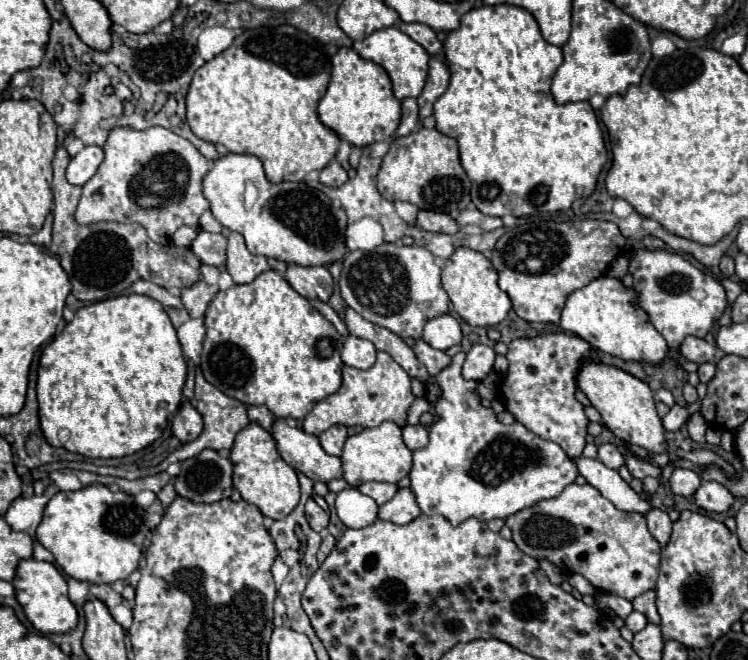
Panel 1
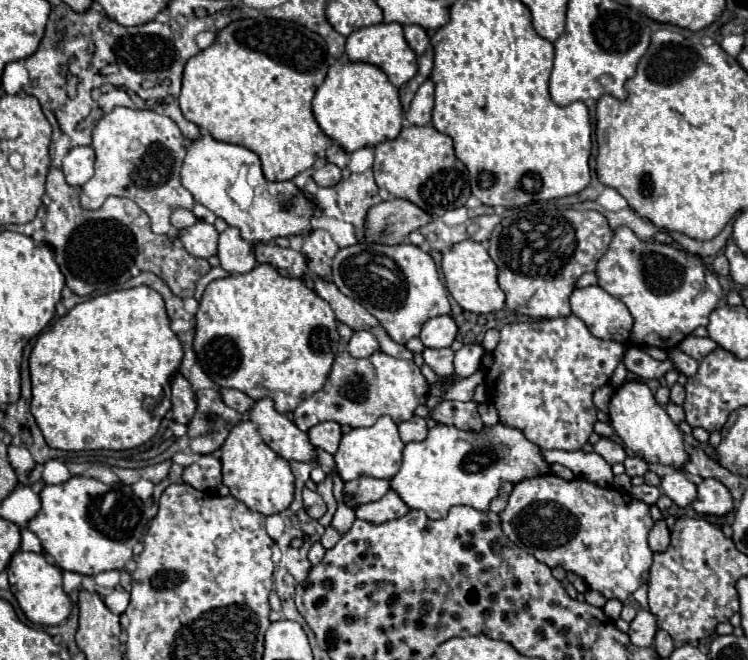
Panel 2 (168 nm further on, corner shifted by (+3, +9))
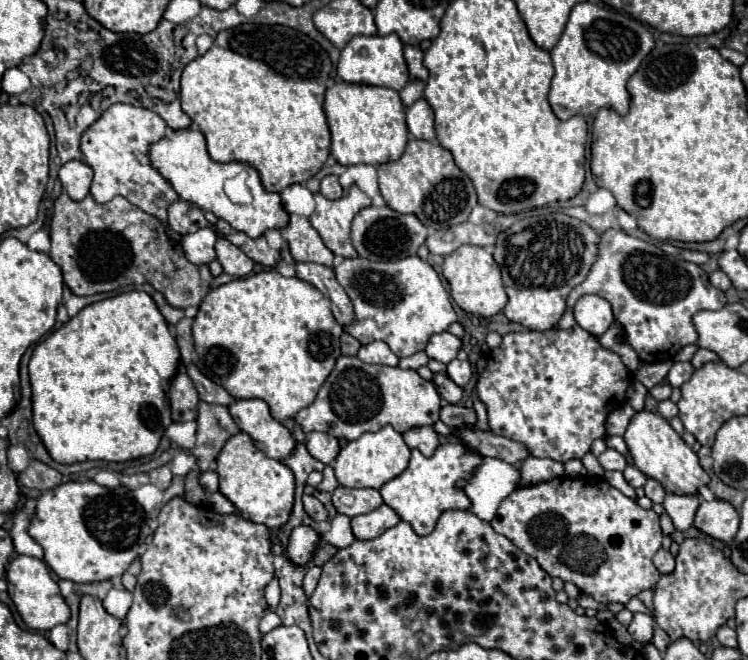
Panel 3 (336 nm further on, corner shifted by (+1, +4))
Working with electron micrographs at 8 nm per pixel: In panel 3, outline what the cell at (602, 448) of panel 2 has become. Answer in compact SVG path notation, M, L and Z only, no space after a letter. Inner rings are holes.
M606 449L602 455L598 455L598 461L604 469L616 469L616 471L624 471L626 467L626 459L624 455L620 455L614 449Z

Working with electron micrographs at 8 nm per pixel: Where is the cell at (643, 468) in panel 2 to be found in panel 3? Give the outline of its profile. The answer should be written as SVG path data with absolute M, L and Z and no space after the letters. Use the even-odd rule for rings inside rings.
M628 465L628 467L624 469L624 477L626 477L626 481L628 481L634 489L638 489L638 487L642 487L642 485L646 483L646 475L644 475L638 467L634 467L634 465Z

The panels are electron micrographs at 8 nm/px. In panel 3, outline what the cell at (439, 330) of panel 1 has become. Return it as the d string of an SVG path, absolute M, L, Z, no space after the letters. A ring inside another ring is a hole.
M444 331L444 333L436 333L430 337L430 341L426 345L426 353L428 353L428 357L432 357L436 361L450 363L456 357L456 353L460 351L460 347L462 347L462 341L456 335Z

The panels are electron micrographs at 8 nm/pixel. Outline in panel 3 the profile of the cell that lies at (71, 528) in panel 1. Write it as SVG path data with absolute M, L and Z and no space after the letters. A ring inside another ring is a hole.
M70 481L66 485L58 485L50 491L44 491L38 497L36 515L30 521L28 533L44 549L46 565L60 579L68 579L74 583L92 583L122 575L130 567L130 563L140 555L140 537L144 523L144 511L130 489L106 489L94 481Z

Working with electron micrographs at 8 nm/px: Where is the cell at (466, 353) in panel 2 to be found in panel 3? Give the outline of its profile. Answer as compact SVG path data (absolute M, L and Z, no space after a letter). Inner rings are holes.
M454 359L454 361L450 361L450 363L448 363L446 373L448 373L448 377L450 377L456 385L464 387L464 385L472 379L472 365L470 365L470 361L468 361L468 359L466 359L466 361Z

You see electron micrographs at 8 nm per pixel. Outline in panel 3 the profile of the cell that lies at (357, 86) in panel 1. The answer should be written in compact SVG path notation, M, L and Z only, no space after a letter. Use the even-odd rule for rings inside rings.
M336 81L326 89L324 99L324 113L332 135L332 157L346 167L358 163L380 165L398 159L408 141L404 111L400 95L394 89Z

